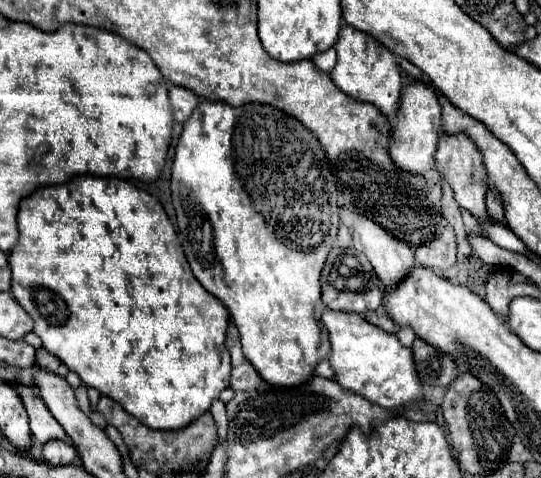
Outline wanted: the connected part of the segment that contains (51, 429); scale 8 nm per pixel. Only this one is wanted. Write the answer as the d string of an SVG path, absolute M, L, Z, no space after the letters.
M17 386L17 390L19 390L23 404L27 408L29 426L31 426L31 434L35 440L39 440L41 444L51 442L51 440L63 440L63 442L73 444L71 438L67 438L63 426L53 418L53 414L45 408L43 400L29 386L23 386L23 388Z

